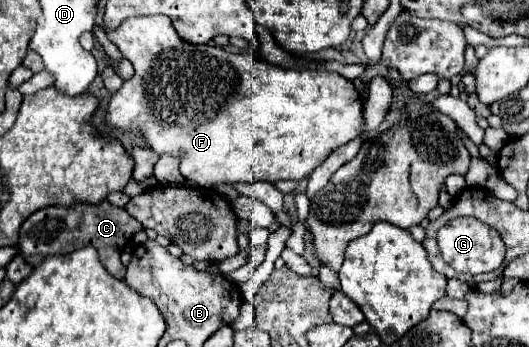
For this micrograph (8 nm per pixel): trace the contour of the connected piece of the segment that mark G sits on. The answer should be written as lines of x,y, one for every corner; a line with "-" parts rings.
463,218
463,220
451,220
449,226
443,226
437,234
441,254
445,262
455,270
455,272
469,272
469,274
481,274
481,272
491,272
501,266
505,258
505,245
499,233
481,224
479,220
473,218

